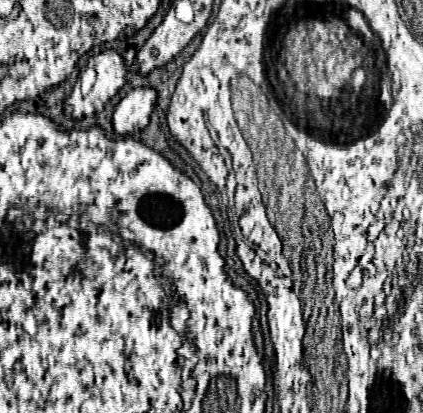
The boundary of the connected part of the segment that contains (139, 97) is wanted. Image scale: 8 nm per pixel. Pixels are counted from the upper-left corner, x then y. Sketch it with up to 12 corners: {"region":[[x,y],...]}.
{"region":[[132,89],[114,109],[114,131],[130,135],[150,121],[158,93]]}

